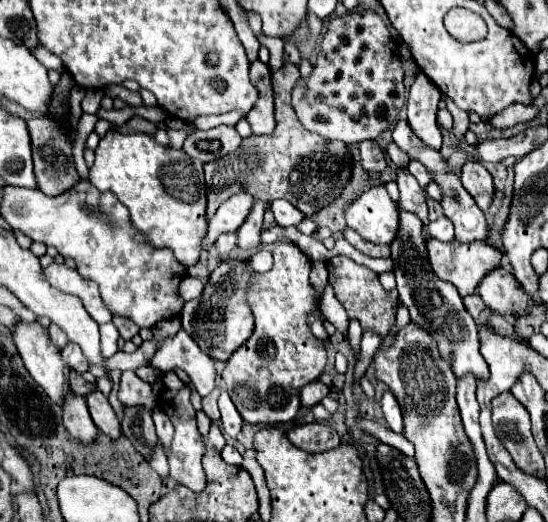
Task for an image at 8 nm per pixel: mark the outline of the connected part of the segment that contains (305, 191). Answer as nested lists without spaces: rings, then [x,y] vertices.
[[[285,63],[281,69],[273,71],[273,91],[277,99],[275,131],[269,135],[251,135],[243,139],[239,151],[205,165],[207,219],[213,217],[213,213],[225,199],[239,191],[247,191],[255,199],[261,199],[265,203],[285,197],[305,215],[313,215],[321,207],[333,203],[333,199],[343,191],[351,175],[349,147],[341,141],[325,141],[317,133],[303,129],[291,105],[291,91],[297,81],[299,69],[291,63]]]

